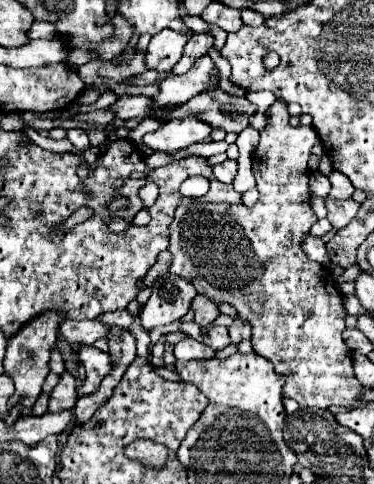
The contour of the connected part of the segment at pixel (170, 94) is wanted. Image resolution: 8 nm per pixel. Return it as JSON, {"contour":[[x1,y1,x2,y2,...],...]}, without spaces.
{"contour":[[201,56,189,72,177,76,177,74,167,74,159,82,159,94,153,98,159,106,165,104,183,104,189,98,201,94,207,90,207,86,217,78,215,64,209,56]]}

